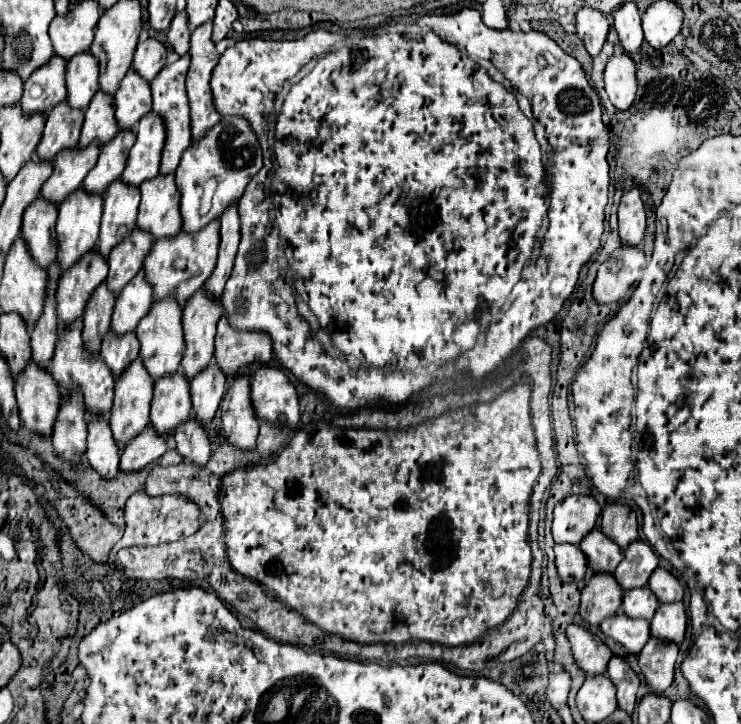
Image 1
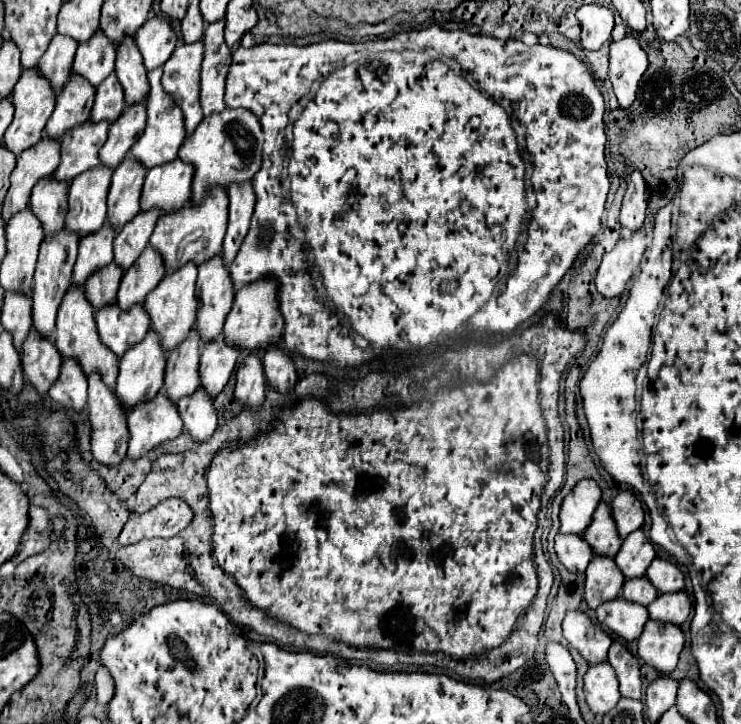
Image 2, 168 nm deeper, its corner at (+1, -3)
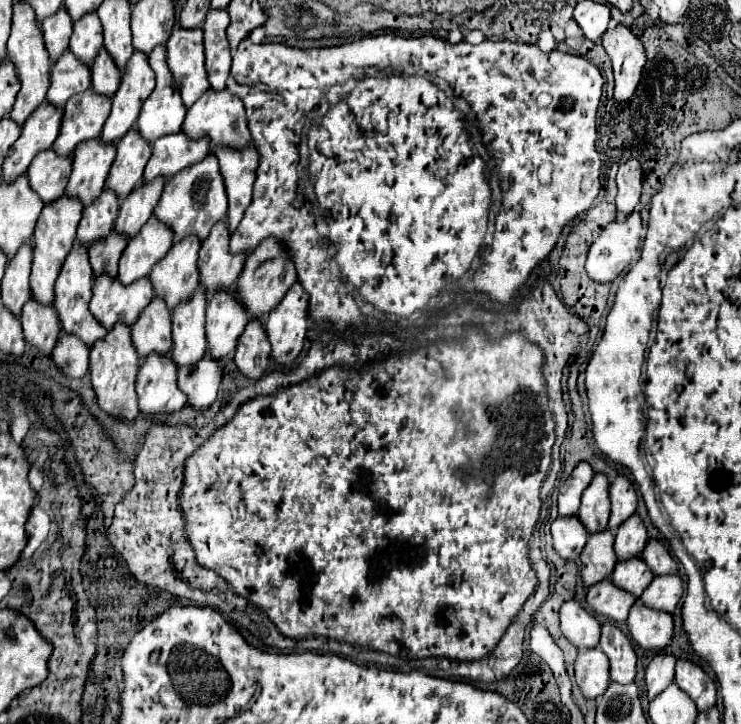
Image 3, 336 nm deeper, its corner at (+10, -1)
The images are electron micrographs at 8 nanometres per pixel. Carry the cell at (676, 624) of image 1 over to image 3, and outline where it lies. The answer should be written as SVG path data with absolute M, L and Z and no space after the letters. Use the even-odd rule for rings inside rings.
M670 573L670 575L666 575L666 577L656 577L656 579L650 583L650 587L642 593L640 601L642 601L646 607L672 613L674 607L676 607L678 601L680 601L682 593L684 593L684 585L682 585L680 575Z

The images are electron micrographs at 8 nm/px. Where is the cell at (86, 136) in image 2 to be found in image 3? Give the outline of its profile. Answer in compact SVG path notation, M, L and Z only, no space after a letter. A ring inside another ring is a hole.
M86 89L86 93L78 93L78 97L70 97L64 105L64 119L60 127L60 135L54 141L54 151L58 155L70 155L80 141L94 139L102 133L102 125L110 115L110 97L98 97L94 89Z

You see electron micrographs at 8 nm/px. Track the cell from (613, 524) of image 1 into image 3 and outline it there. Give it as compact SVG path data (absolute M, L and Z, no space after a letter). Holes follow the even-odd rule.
M618 475L610 485L610 501L612 501L612 513L610 513L610 531L616 533L620 523L624 523L630 515L636 513L636 489L628 477Z

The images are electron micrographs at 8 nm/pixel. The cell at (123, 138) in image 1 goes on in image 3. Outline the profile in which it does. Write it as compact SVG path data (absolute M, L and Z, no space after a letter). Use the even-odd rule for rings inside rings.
M136 49L132 53L130 61L126 63L126 73L122 73L120 87L118 87L118 91L112 97L112 113L110 113L110 117L104 123L104 129L102 129L102 135L100 135L102 141L106 141L106 143L120 141L122 135L136 123L138 113L142 109L142 103L146 101L146 97L152 91L154 91L154 71L150 69L150 65L146 61L146 55L144 53L138 53L138 49Z

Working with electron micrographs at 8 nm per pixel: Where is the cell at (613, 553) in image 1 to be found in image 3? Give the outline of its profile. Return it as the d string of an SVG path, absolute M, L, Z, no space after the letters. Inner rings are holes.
M596 473L586 493L582 495L578 517L590 533L598 533L608 527L610 499L608 499L608 479L604 473Z

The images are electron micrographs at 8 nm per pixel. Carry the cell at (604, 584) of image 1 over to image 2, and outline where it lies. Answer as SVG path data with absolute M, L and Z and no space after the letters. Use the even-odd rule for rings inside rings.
M595 555L587 567L587 579L585 579L585 601L589 609L597 609L605 601L613 601L621 587L625 577L617 569L613 559Z

